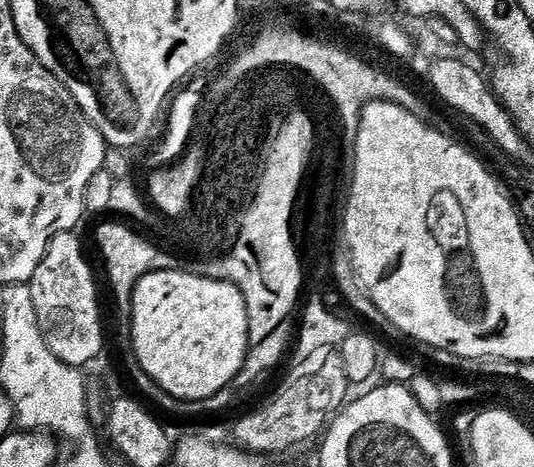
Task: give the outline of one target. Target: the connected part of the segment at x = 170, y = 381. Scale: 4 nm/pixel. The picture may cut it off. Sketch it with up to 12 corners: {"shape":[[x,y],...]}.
{"shape":[[155,271],[132,294],[142,375],[230,389],[252,347],[241,290]]}

